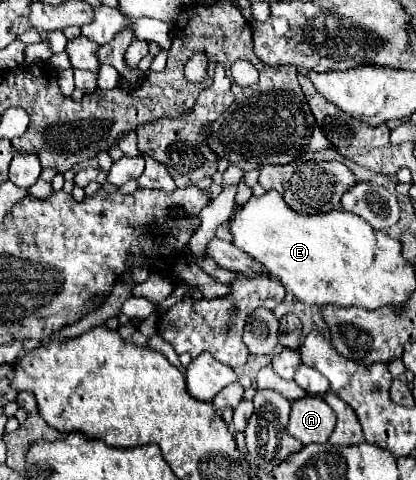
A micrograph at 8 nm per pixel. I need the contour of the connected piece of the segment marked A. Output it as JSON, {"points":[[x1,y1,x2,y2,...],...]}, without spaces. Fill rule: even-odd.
{"points":[[303,397,291,403,287,429,303,445,325,443,335,429,335,413,323,399]]}

